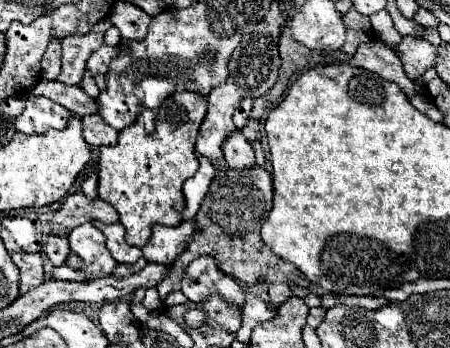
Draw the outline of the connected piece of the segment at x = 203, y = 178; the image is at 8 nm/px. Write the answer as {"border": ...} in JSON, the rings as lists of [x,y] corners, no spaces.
{"border":[[[205,158],[199,160],[199,164],[201,164],[201,166],[199,166],[197,174],[191,176],[191,178],[185,182],[185,186],[183,186],[183,192],[185,192],[185,198],[187,198],[183,220],[187,220],[187,218],[191,218],[191,216],[197,214],[199,204],[201,204],[203,196],[207,194],[207,188],[209,188],[209,184],[211,184],[211,180],[213,180],[213,172],[215,172],[213,164],[211,164],[209,160],[205,160]]]}

